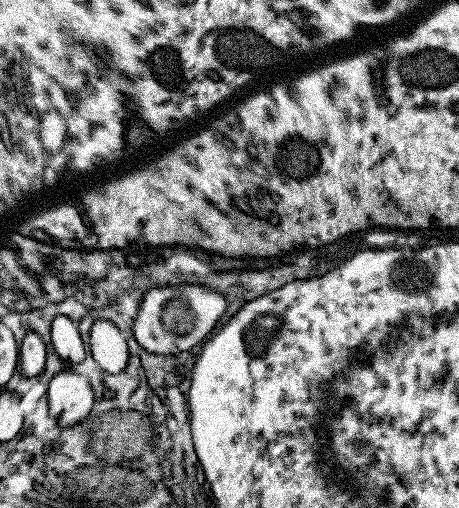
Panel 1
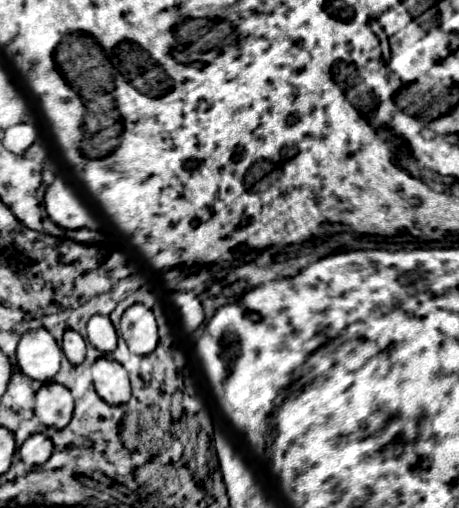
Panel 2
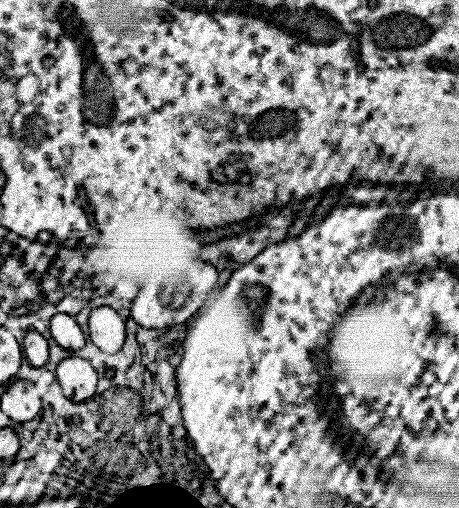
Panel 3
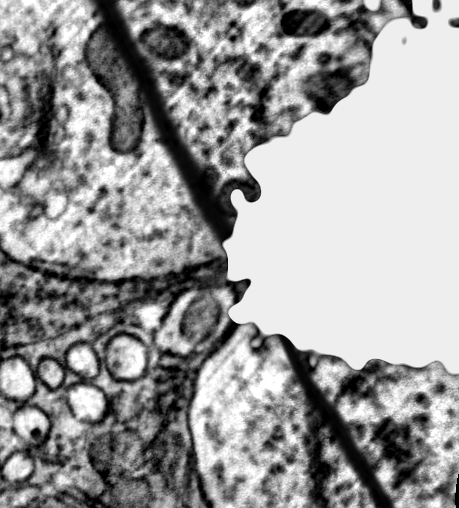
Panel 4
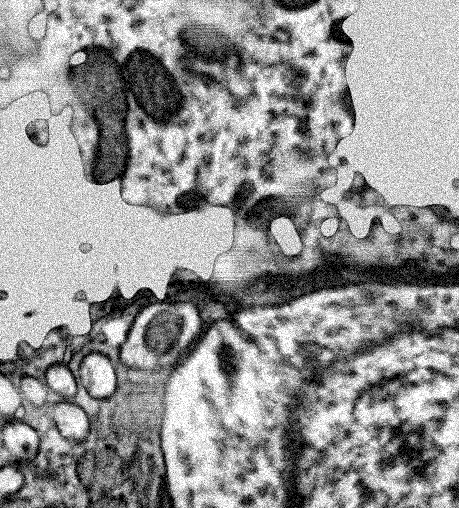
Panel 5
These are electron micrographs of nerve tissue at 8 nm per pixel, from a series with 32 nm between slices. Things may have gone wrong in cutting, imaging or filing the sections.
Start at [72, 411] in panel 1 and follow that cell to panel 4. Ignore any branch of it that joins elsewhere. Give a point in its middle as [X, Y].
[88, 402]

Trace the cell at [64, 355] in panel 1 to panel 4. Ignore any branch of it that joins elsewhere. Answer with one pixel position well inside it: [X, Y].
[82, 359]

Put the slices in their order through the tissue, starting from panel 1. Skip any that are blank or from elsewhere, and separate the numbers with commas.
1, 3, 2, 5, 4

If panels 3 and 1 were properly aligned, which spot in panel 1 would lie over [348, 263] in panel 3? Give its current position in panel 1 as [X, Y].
[366, 302]

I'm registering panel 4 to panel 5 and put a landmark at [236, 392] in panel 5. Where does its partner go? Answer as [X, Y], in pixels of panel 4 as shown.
[265, 368]

